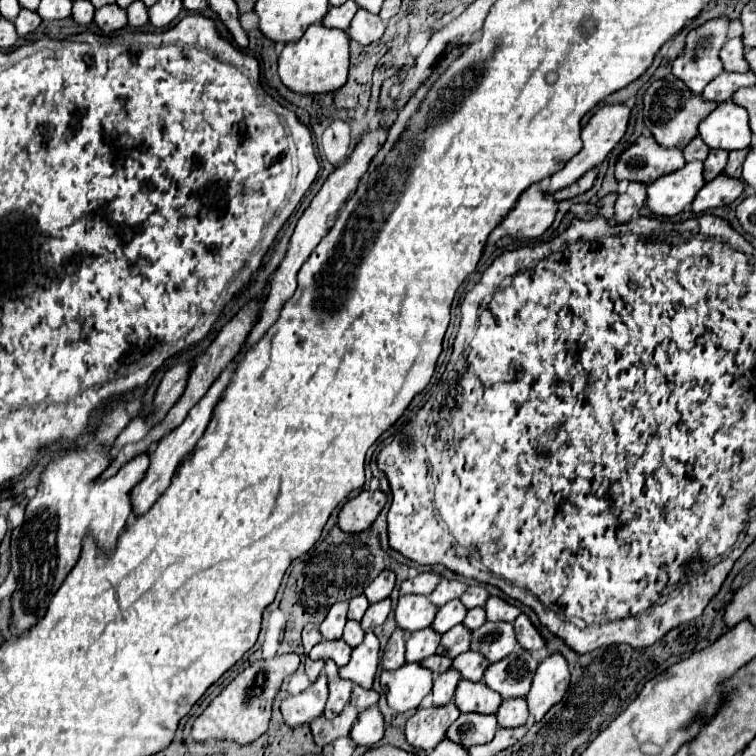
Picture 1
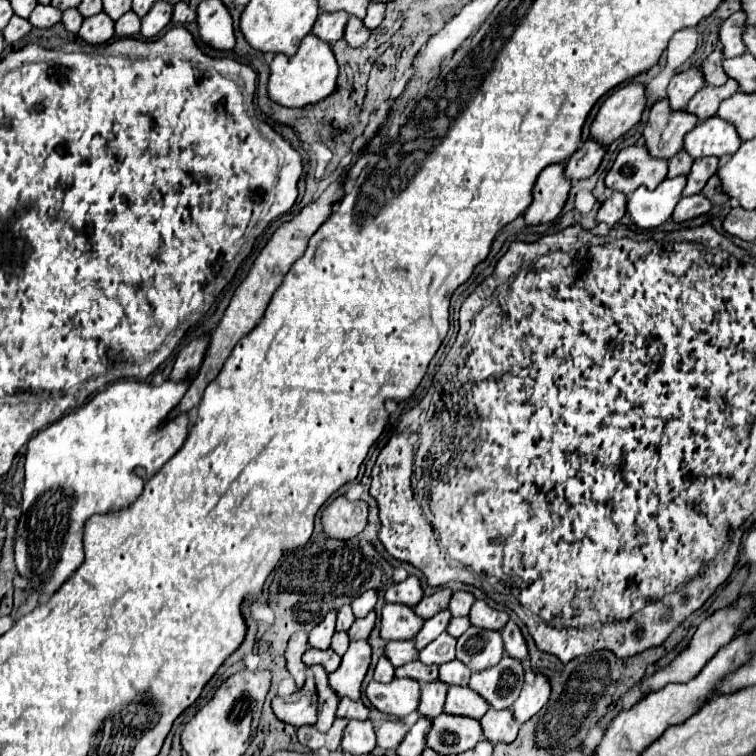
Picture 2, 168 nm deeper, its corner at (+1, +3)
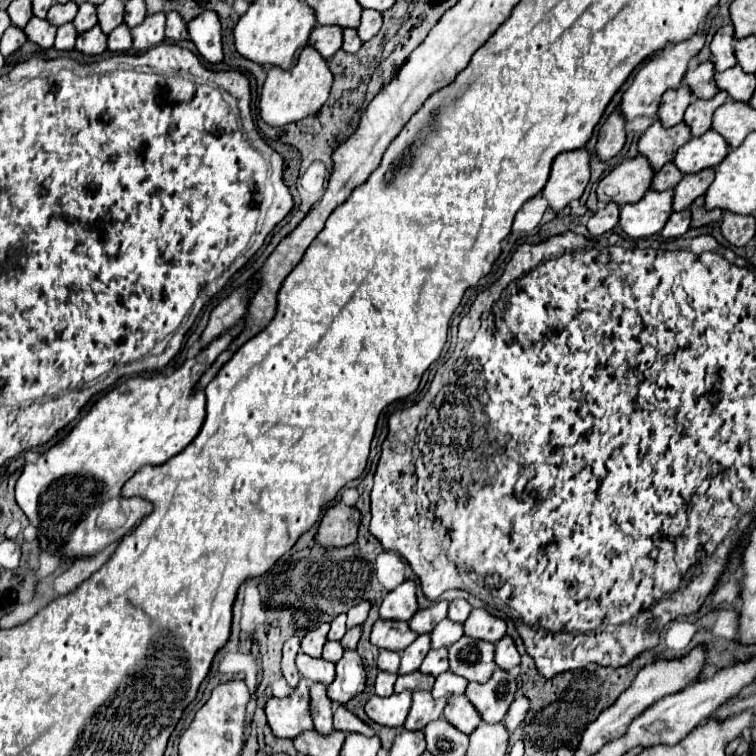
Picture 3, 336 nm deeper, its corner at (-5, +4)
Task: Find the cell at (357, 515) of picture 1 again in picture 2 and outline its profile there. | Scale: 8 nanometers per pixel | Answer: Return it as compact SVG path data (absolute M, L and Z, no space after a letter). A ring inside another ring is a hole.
M338 496L322 512L322 528L328 538L350 540L364 530L366 518L368 518L366 502L362 500L348 502L346 496Z

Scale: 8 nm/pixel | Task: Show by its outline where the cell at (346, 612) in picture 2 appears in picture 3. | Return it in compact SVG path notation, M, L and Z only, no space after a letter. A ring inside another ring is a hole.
M346 613L338 615L338 617L332 621L332 627L330 627L328 639L342 639L344 633L346 633Z

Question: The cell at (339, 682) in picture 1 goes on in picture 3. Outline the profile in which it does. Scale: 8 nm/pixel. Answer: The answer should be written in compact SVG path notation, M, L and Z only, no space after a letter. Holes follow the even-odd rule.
M312 683L310 687L310 707L312 707L312 719L314 719L314 729L322 735L328 735L334 731L332 727L332 701L326 695L326 687Z

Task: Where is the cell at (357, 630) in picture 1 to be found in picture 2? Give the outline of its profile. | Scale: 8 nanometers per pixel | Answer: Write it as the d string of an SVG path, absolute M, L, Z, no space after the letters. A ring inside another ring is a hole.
M336 632L334 636L332 636L332 642L330 642L330 648L332 650L336 650L336 654L338 656L344 656L344 652L346 652L346 648L348 648L348 634L346 632Z

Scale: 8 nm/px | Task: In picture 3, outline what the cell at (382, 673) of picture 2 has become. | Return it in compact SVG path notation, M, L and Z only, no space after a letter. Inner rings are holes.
M378 671L378 677L376 677L376 689L374 693L380 695L380 697L388 697L394 693L394 681L396 681L396 673L382 673Z

